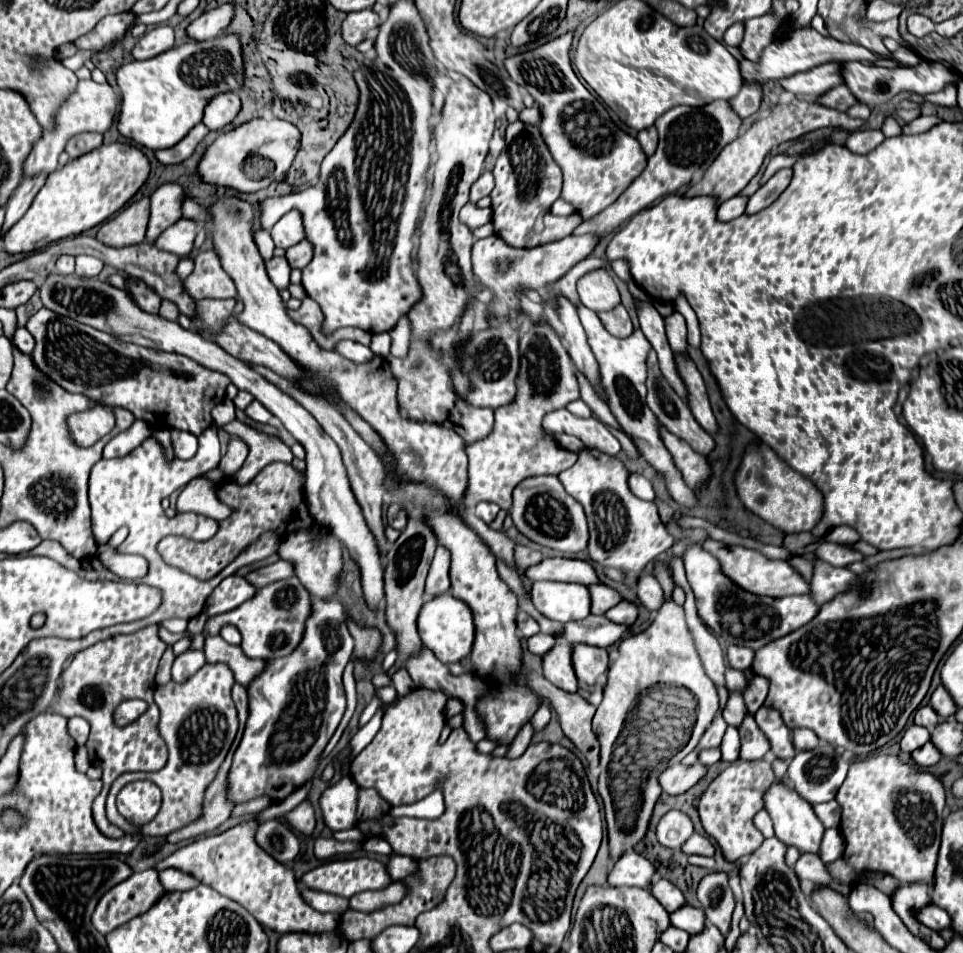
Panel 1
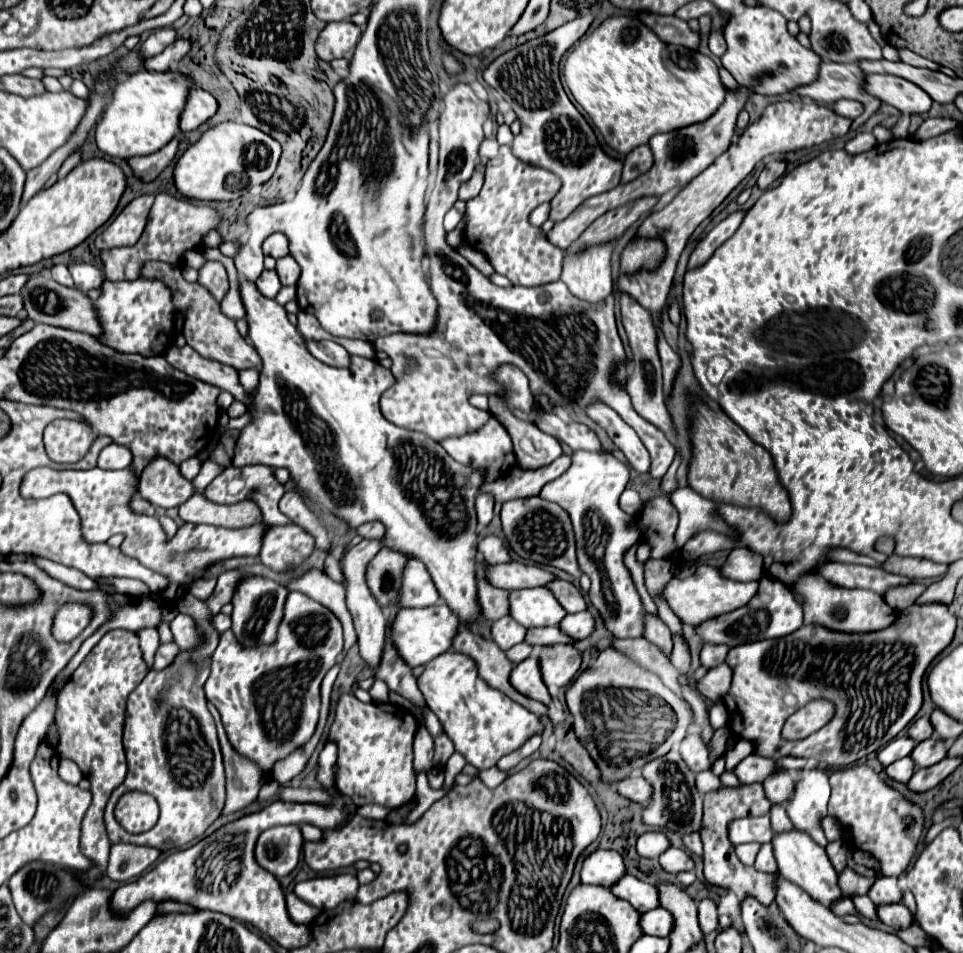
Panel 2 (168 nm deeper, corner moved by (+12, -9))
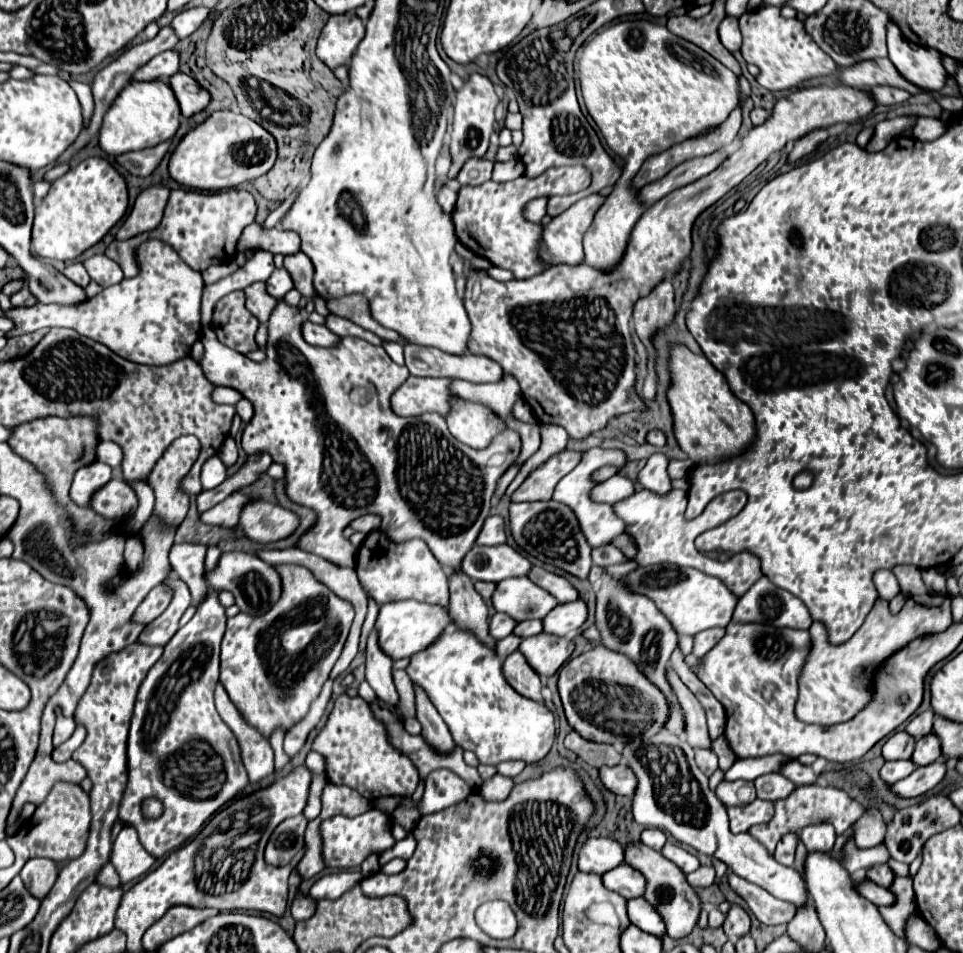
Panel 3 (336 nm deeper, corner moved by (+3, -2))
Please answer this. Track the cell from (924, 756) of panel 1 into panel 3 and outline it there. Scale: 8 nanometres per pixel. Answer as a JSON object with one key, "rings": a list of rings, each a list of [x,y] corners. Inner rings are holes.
{"rings":[[[887,761],[887,763],[881,767],[879,775],[881,775],[881,779],[883,779],[887,785],[893,785],[895,781],[911,775],[913,771],[915,771],[915,765],[913,765],[911,761]]]}

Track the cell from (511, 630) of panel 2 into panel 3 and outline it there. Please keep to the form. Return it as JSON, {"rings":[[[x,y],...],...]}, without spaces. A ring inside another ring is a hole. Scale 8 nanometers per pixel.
{"rings":[[[495,613],[491,619],[489,619],[489,635],[493,639],[499,639],[499,637],[507,637],[511,635],[511,629],[517,621],[511,621],[511,617],[507,617],[505,613]]]}

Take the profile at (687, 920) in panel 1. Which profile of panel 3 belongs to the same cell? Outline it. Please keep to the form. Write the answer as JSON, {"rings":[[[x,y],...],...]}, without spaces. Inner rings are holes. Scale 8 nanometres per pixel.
{"rings":[[[635,897],[635,899],[627,901],[627,917],[629,917],[631,925],[639,927],[645,933],[651,933],[651,935],[663,935],[665,933],[663,919],[641,897]]]}

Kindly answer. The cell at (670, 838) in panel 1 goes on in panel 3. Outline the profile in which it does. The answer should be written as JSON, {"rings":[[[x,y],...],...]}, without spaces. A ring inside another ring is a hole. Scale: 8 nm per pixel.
{"rings":[[[645,829],[645,831],[641,833],[641,841],[643,841],[647,847],[655,849],[655,851],[661,851],[661,849],[663,849],[665,839],[667,839],[665,833],[659,831],[659,829]]]}

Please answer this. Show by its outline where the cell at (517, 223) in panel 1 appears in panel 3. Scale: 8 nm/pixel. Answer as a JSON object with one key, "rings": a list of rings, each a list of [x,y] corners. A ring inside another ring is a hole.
{"rings":[[[583,165],[571,167],[551,167],[541,177],[527,179],[517,177],[509,183],[483,183],[477,187],[463,185],[457,193],[457,203],[451,213],[455,223],[455,235],[469,251],[479,257],[489,259],[495,267],[509,269],[515,279],[535,277],[535,273],[545,271],[545,263],[539,259],[539,239],[543,233],[541,225],[529,223],[521,211],[523,205],[535,197],[569,195],[587,189],[591,183],[591,173]]]}

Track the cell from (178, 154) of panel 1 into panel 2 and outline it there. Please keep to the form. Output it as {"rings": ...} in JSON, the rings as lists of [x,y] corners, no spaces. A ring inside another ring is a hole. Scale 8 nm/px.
{"rings":[[[176,134],[162,150],[154,152],[154,154],[130,158],[128,162],[130,162],[132,170],[134,170],[134,174],[144,182],[150,182],[150,180],[158,178],[162,174],[162,170],[174,160],[174,156],[178,152],[178,144],[180,144],[180,134]]]}

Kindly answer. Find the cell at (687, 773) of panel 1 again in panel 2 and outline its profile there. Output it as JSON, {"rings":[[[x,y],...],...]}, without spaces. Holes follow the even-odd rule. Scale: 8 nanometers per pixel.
{"rings":[[[640,774],[622,780],[618,784],[618,790],[620,790],[622,796],[626,796],[626,798],[630,798],[634,802],[642,802],[642,804],[650,802],[652,800],[652,792],[654,792],[650,782],[644,776],[640,776]]]}

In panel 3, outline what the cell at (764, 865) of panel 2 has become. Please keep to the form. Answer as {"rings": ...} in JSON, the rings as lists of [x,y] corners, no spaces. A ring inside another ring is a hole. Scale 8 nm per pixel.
{"rings":[[[789,833],[787,837],[783,837],[783,839],[779,841],[779,845],[777,845],[773,857],[775,857],[779,863],[791,867],[791,865],[793,865],[793,859],[795,859],[797,841],[799,841],[799,835],[797,835],[797,833]]]}

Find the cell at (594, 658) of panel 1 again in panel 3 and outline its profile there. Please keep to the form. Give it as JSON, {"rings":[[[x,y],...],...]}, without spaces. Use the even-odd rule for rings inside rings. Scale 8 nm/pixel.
{"rings":[[[539,633],[521,641],[519,651],[525,655],[527,663],[543,677],[551,677],[573,653],[573,641],[569,637],[551,637]]]}

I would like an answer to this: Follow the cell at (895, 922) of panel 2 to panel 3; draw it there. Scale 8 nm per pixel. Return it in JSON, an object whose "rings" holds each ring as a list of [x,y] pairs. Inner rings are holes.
{"rings":[[[865,879],[865,881],[861,881],[861,883],[853,881],[853,885],[855,885],[855,891],[857,891],[861,897],[865,897],[867,901],[871,901],[871,903],[877,905],[877,907],[881,907],[881,905],[891,905],[891,903],[895,901],[895,897],[893,897],[893,893],[891,893],[889,889],[883,889],[883,887],[879,887],[879,885],[871,883],[869,879]]]}

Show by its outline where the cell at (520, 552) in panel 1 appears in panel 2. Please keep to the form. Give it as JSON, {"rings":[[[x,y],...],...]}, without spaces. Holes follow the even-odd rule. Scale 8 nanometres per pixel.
{"rings":[[[486,536],[478,544],[478,550],[482,552],[482,556],[488,564],[508,564],[508,562],[512,562],[512,556],[510,556],[506,544],[496,536]]]}

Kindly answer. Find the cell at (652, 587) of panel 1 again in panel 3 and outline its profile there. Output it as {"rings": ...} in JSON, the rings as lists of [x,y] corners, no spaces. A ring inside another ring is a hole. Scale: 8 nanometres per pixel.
{"rings":[[[669,667],[667,677],[671,681],[671,687],[675,689],[675,695],[679,697],[679,705],[683,705],[683,713],[687,713],[687,729],[685,729],[687,743],[697,749],[711,749],[711,737],[707,733],[707,719],[705,719],[705,711],[703,711],[701,703],[681,683],[681,679],[677,677],[677,673],[671,667]]]}

